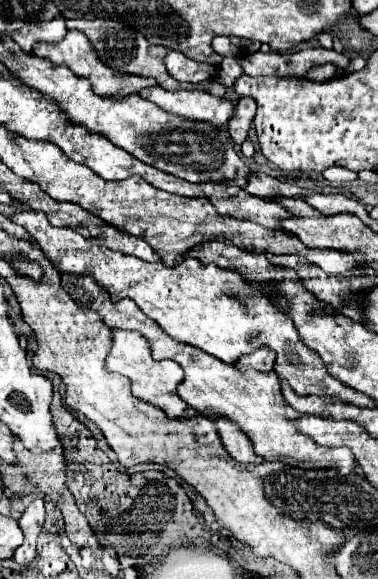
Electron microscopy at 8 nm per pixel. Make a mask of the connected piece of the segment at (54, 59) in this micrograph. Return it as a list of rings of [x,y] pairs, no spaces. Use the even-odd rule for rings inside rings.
[[[67,31],[65,39],[59,41],[59,43],[35,43],[33,53],[37,57],[49,59],[55,65],[67,65],[71,71],[75,71],[75,75],[89,79],[93,89],[97,91],[97,95],[111,95],[111,97],[117,97],[117,93],[129,95],[129,93],[139,93],[143,87],[155,85],[153,79],[139,77],[139,75],[129,75],[129,73],[121,73],[121,71],[113,71],[111,67],[101,63],[101,59],[99,59],[97,51],[93,49],[91,41],[83,33],[79,33],[79,31]]]

